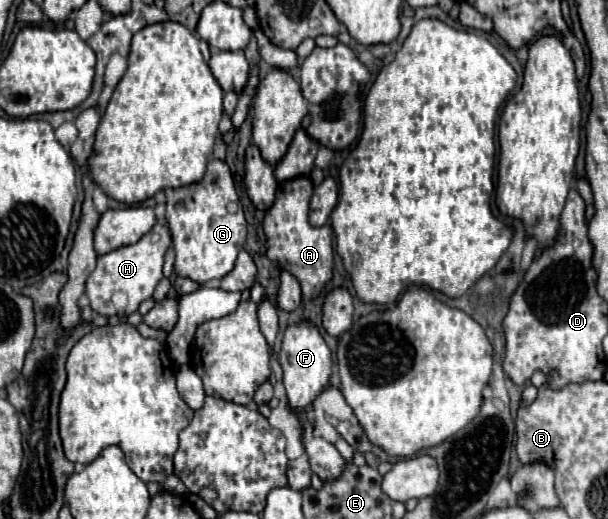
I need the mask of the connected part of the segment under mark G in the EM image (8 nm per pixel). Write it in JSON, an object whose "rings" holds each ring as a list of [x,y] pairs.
{"rings":[[[208,160],[206,174],[200,182],[180,188],[166,188],[166,220],[172,232],[172,244],[176,252],[174,270],[182,278],[190,278],[204,284],[212,278],[224,278],[238,252],[246,242],[246,220],[234,188],[232,174],[226,162]]]}

